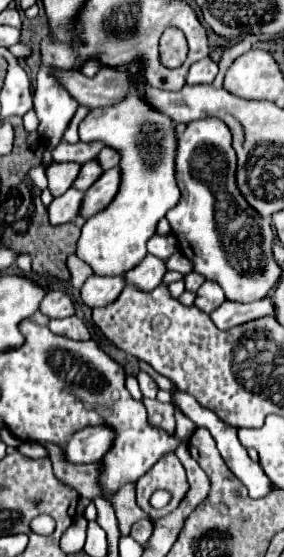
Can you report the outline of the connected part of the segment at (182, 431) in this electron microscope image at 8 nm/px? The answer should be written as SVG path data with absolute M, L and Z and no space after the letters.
M176 410L176 422L178 422L178 426L176 426L176 428L178 428L178 436L182 436L182 438L186 438L186 436L192 436L194 424L192 424L188 418L184 418L180 410Z

